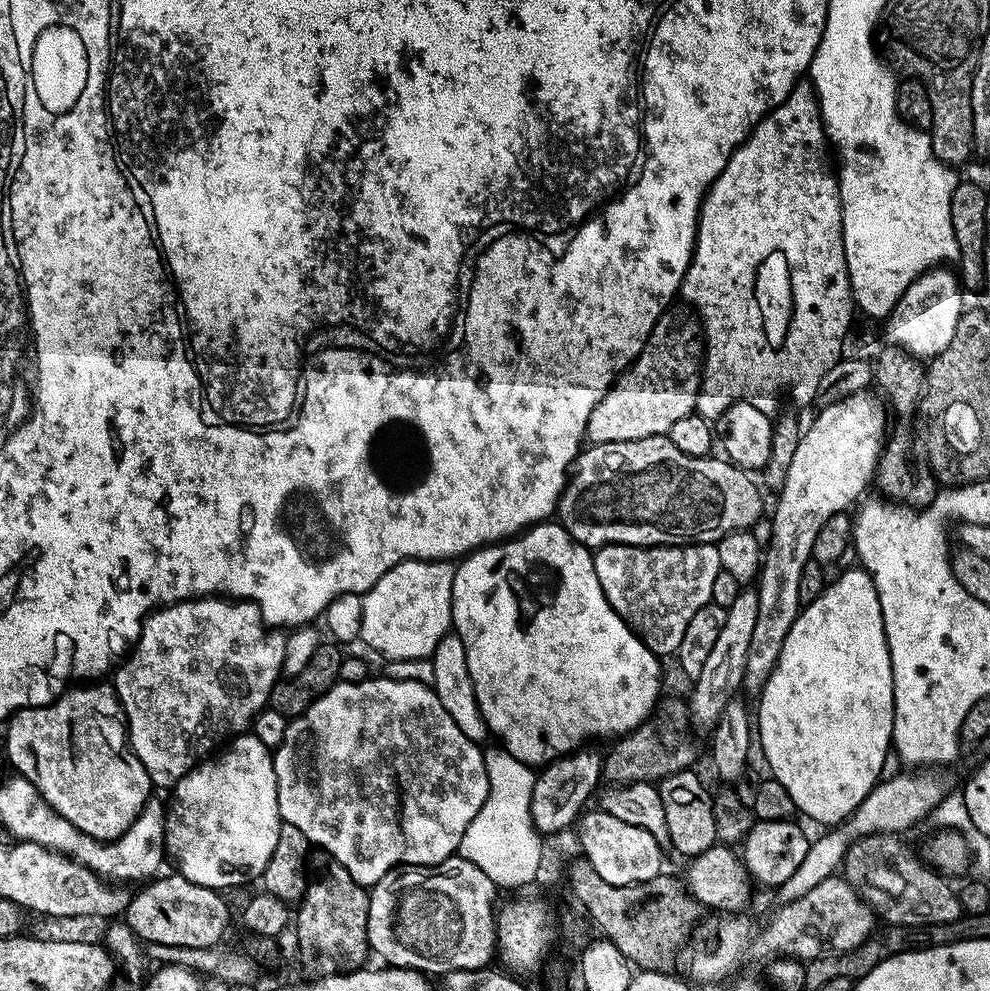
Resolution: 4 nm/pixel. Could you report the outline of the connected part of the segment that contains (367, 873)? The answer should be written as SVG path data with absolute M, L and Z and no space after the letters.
M369 678L356 683L336 683L304 713L289 719L286 738L274 750L272 765L278 786L278 810L281 821L290 826L298 826L298 830L306 834L309 845L316 847L317 844L322 851L329 852L328 856L345 867L357 883L363 886L377 884L383 876L389 875L401 866L435 866L457 855L470 822L474 822L488 797L488 771L484 765L481 745L475 740L466 738L466 734L458 730L458 722L454 722L454 718L446 714L446 706L438 702L435 688L409 680Z

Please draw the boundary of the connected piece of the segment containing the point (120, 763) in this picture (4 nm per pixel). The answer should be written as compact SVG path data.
M88 682L83 686L72 686L69 692L61 691L51 704L44 704L40 708L22 708L7 721L8 727L8 760L13 764L15 771L21 776L25 776L33 786L40 792L40 797L50 805L66 822L70 822L95 840L117 840L118 837L130 828L132 823L140 816L144 804L153 795L154 785L142 762L133 754L128 742L126 731L125 714L120 706L120 701L114 691L113 685L100 684L104 682Z

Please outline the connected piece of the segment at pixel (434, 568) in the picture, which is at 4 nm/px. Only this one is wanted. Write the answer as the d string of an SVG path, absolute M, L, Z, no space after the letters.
M404 560L362 596L360 640L381 652L385 661L426 660L452 628L455 567L448 560Z

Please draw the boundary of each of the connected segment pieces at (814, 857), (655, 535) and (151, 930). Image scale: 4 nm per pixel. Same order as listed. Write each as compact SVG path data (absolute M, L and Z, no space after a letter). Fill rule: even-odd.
M902 770L894 778L880 780L876 787L843 824L824 830L820 837L813 839L806 850L806 858L802 858L802 866L794 870L785 884L775 889L777 901L789 904L802 894L810 894L814 886L822 886L822 882L833 879L841 871L844 856L848 847L862 836L872 836L876 832L895 832L904 834L907 828L912 828L924 815L931 813L936 805L945 799L944 788L932 770Z
M651 436L650 438L638 438L637 440L627 440L626 442L606 442L605 444L594 444L588 447L585 447L581 451L580 455L576 457L576 463L574 465L574 471L571 473L570 479L567 484L564 486L564 493L560 495L560 503L558 505L558 520L559 523L564 525L564 528L573 538L578 541L579 544L583 544L585 548L589 550L595 550L598 548L604 547L605 544L636 544L640 548L663 548L665 546L679 546L681 544L716 544L717 541L723 539L724 536L730 535L732 532L735 532L737 529L751 529L756 519L764 512L764 500L760 497L761 489L758 487L756 489L756 484L751 475L745 472L743 468L736 467L735 464L729 464L727 459L719 458L720 460L712 460L708 456L691 456L686 454L682 450L678 450L678 446L674 446L674 442L668 439L667 436Z
M161 875L147 883L142 892L137 891L122 914L123 923L148 944L198 948L219 945L228 928L228 904L220 897L223 895L215 888L198 886L185 876L171 875Z

